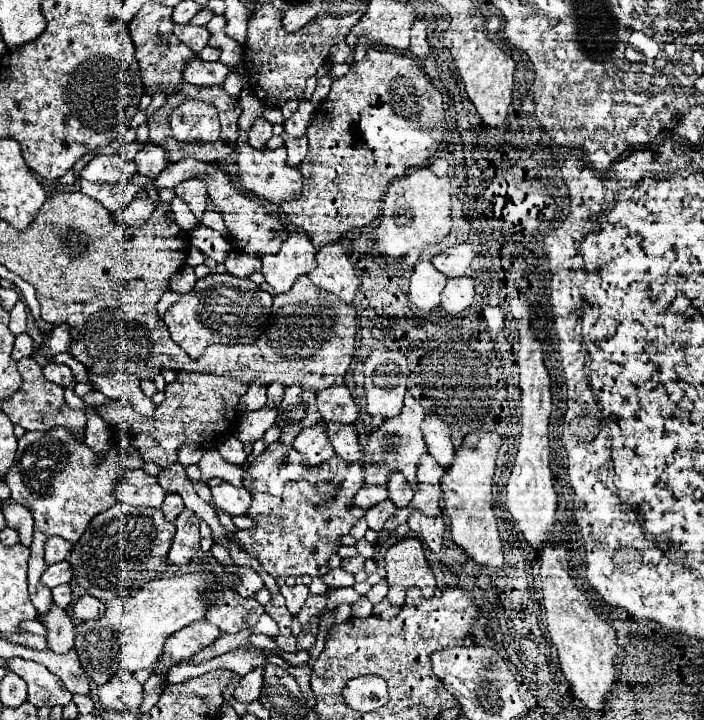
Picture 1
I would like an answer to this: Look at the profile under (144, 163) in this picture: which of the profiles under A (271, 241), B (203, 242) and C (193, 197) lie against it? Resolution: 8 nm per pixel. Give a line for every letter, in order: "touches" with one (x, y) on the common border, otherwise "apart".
A: touches (161, 170)
B: apart
C: apart

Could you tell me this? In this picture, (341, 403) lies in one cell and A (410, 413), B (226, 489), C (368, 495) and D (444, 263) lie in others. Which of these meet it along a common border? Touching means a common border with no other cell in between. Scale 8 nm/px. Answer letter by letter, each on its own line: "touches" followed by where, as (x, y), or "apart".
A: apart
B: apart
C: apart
D: apart

